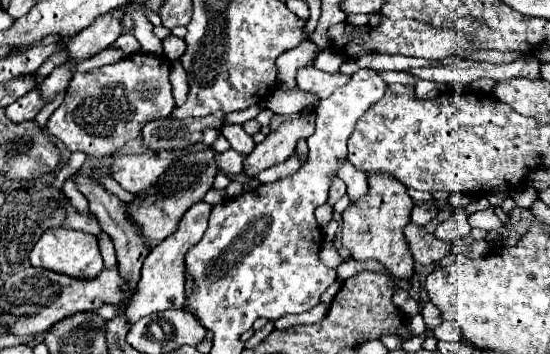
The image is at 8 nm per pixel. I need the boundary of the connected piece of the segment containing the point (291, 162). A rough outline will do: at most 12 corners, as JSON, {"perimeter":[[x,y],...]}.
{"perimeter":[[298,155],[260,171],[260,183],[272,183],[300,169]]}

